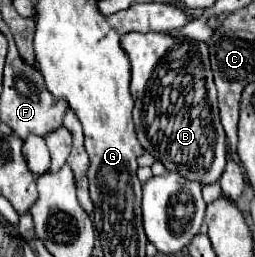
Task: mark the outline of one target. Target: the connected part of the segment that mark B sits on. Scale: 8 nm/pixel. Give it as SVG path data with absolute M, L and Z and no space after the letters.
M126 33L120 39L122 49L130 59L130 93L136 101L134 123L142 147L164 163L168 171L176 171L190 181L200 181L202 185L216 183L224 173L228 161L226 133L220 123L216 87L212 81L208 47L204 41L194 41L188 37L170 37L166 33Z

